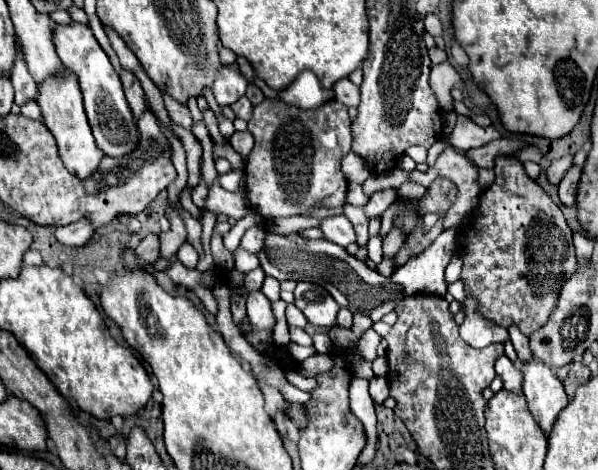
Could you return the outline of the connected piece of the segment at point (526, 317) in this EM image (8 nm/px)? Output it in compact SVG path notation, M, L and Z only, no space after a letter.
M499 156L493 170L495 182L479 196L479 216L469 218L457 232L457 250L463 252L461 282L465 284L465 294L477 300L477 312L485 320L503 328L515 324L529 338L553 314L555 300L559 298L559 286L563 286L563 282L577 270L573 232L567 226L561 208L525 174L523 164L517 158Z

